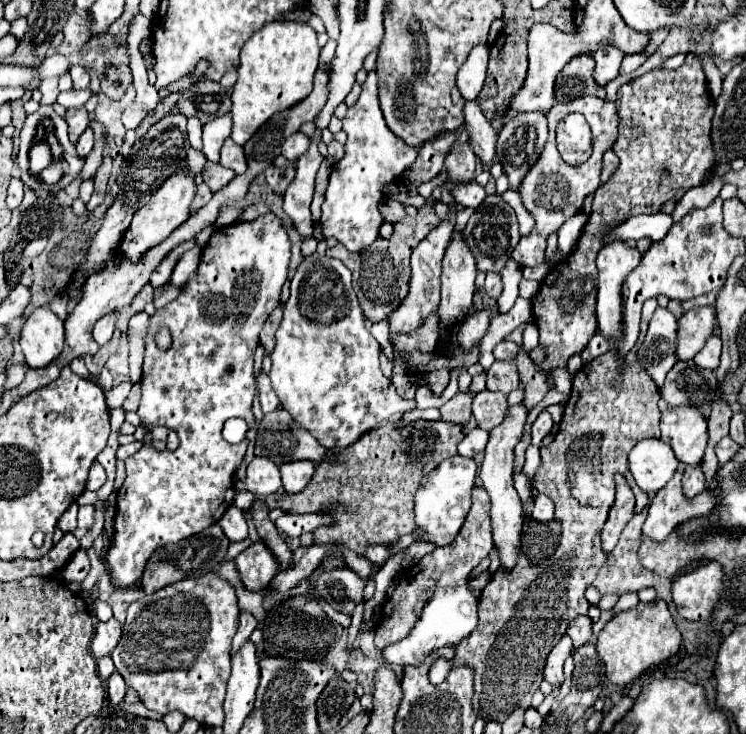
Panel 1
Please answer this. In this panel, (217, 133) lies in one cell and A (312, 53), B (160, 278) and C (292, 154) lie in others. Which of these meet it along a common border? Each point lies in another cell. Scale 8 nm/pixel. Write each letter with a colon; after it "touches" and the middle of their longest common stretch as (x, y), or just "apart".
A: touches (232, 123)
B: apart
C: apart

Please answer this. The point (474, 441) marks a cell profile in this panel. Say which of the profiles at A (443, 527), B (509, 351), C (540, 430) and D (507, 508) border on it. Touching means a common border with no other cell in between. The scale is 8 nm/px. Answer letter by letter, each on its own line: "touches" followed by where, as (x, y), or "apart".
A: touches (465, 456)
B: apart
C: apart
D: touches (487, 442)

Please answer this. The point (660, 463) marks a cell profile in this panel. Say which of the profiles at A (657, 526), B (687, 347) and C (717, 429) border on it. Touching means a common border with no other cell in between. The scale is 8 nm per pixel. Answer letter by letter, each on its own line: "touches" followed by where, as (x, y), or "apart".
A: touches (667, 482)
B: apart
C: apart

